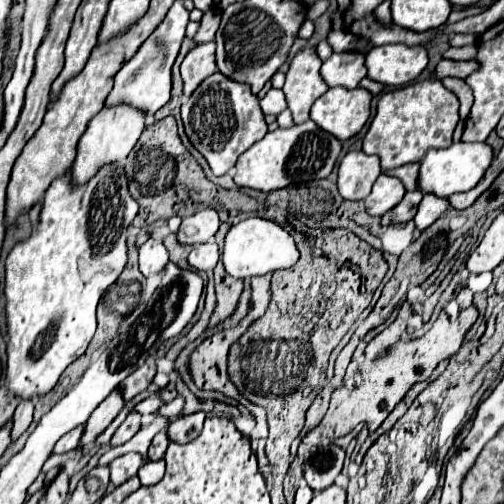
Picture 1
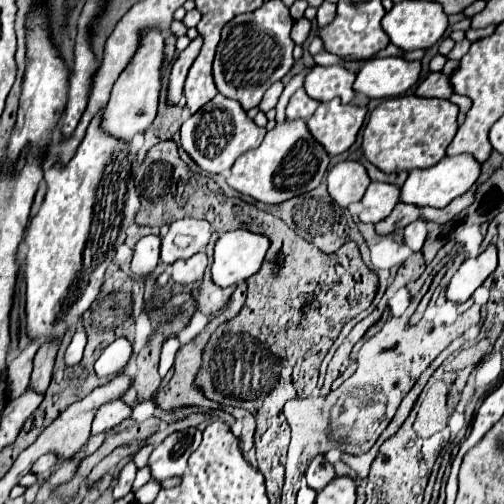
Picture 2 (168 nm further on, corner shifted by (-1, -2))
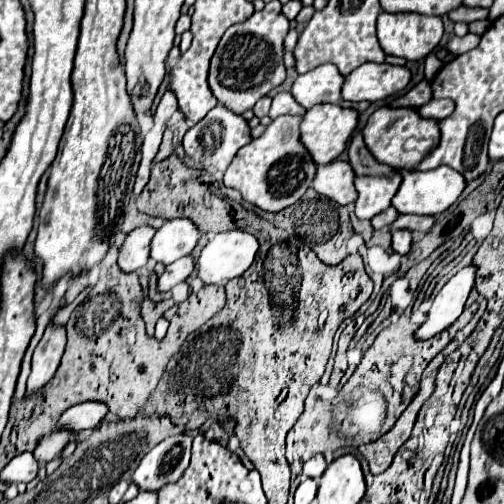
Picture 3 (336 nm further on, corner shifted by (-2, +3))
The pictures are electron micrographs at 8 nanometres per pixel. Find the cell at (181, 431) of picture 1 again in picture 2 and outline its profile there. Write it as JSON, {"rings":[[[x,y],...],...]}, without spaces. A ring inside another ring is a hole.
{"rings":[[[189,428],[185,432],[169,434],[149,456],[147,468],[151,472],[151,480],[163,484],[169,478],[183,476],[187,468],[189,454],[197,450],[201,444],[201,430]]]}

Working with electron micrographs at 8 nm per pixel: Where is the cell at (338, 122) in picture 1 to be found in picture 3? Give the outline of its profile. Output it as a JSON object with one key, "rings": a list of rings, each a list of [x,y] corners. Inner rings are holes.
{"rings":[[[320,103],[306,111],[300,137],[318,165],[334,161],[358,125],[358,111],[336,103]]]}

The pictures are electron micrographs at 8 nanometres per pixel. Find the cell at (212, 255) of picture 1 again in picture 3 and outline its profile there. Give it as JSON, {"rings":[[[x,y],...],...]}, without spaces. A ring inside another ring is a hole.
{"rings":[[[192,255],[180,257],[178,261],[170,263],[170,265],[166,267],[166,271],[160,275],[160,279],[158,279],[158,289],[160,289],[160,291],[172,289],[174,285],[186,281],[186,279],[194,273],[194,269],[196,269],[196,259],[194,259]]]}

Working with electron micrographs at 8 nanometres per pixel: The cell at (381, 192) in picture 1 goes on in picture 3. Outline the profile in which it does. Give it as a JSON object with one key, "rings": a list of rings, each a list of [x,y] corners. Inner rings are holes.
{"rings":[[[390,175],[390,177],[356,177],[354,185],[358,189],[356,199],[356,217],[358,219],[372,219],[374,215],[382,213],[390,207],[392,197],[396,195],[400,187],[402,177]]]}

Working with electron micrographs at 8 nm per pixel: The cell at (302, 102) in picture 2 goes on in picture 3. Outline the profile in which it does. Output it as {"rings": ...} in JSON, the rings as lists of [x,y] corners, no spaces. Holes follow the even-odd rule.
{"rings":[[[280,91],[274,95],[272,101],[272,109],[270,109],[270,117],[276,119],[280,115],[304,115],[306,109],[294,99],[294,95],[290,91]]]}

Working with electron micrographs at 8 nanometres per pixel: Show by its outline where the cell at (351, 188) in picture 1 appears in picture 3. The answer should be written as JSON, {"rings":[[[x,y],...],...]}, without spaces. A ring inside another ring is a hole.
{"rings":[[[336,159],[324,167],[318,167],[312,187],[320,195],[326,195],[332,201],[336,201],[338,205],[348,205],[348,203],[354,203],[358,197],[354,179],[356,179],[356,173],[352,165],[348,161]]]}

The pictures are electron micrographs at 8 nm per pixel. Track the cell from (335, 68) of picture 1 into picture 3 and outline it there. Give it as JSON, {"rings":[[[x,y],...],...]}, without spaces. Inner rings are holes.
{"rings":[[[326,63],[304,75],[298,75],[292,85],[292,93],[300,105],[310,109],[324,101],[338,103],[342,99],[342,85],[344,75],[336,69],[336,65]]]}

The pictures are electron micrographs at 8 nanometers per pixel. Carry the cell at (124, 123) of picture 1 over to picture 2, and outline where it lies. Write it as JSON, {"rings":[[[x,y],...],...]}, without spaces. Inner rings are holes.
{"rings":[[[147,28],[141,32],[141,42],[125,70],[121,72],[119,80],[115,82],[111,90],[111,98],[103,110],[103,122],[101,126],[113,134],[115,138],[121,138],[125,142],[131,142],[133,134],[143,132],[157,114],[157,98],[161,90],[161,66],[163,66],[163,42],[165,34],[159,28]]]}

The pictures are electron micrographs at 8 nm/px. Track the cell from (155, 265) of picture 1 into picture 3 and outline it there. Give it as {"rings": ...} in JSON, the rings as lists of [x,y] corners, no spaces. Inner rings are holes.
{"rings":[[[138,227],[128,233],[128,237],[122,245],[122,257],[118,261],[122,271],[126,271],[126,273],[136,271],[148,261],[150,243],[152,243],[154,233],[156,233],[154,227]]]}

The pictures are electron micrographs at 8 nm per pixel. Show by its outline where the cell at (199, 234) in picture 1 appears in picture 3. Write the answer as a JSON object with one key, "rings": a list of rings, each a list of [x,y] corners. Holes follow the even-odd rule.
{"rings":[[[188,217],[170,219],[156,231],[152,239],[150,257],[164,265],[170,265],[180,257],[190,255],[198,239],[200,239],[200,229],[192,219]]]}

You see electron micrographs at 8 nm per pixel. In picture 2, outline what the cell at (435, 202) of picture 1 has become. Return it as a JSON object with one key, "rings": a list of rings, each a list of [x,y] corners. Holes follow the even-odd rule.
{"rings":[[[421,218],[409,226],[405,226],[403,230],[403,242],[413,250],[413,252],[419,252],[423,248],[423,242],[425,242],[425,236],[427,236],[427,222],[423,222]]]}

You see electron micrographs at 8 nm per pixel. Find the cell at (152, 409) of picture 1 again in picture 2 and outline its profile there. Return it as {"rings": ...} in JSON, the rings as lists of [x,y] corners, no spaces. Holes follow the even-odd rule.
{"rings":[[[113,400],[109,404],[103,404],[95,418],[93,418],[93,434],[101,434],[105,430],[115,428],[121,420],[125,420],[131,414],[131,408],[123,400]]]}

